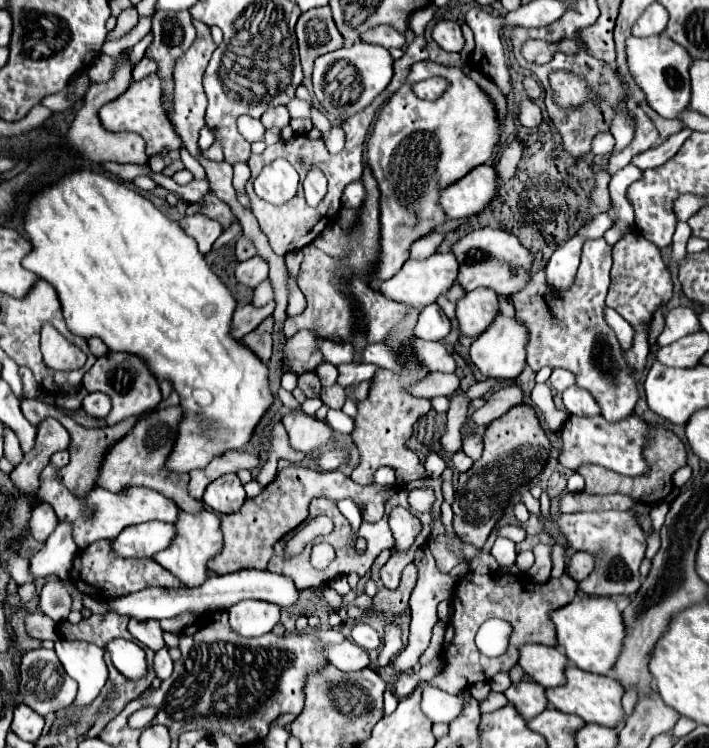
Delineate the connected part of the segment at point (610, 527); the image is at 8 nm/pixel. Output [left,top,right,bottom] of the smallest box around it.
[554,512,646,596]

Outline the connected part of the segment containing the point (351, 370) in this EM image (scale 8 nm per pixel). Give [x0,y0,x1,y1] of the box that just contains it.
[340,364,376,386]

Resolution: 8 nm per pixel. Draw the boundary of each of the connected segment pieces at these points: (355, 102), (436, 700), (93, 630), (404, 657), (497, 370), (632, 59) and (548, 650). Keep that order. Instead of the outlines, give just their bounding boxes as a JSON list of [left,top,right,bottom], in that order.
[[312,42,392,118],[420,682,462,722],[58,614,132,648],[392,544,454,672],[470,312,526,378],[626,34,692,118],[518,644,568,688]]

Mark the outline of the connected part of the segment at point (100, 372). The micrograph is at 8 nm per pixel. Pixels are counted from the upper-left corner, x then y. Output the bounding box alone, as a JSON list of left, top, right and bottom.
[82,350,162,428]

